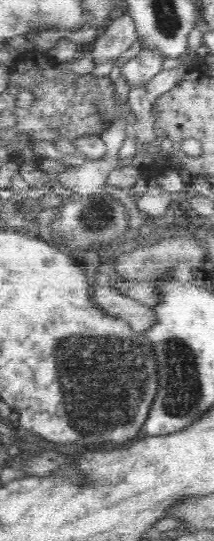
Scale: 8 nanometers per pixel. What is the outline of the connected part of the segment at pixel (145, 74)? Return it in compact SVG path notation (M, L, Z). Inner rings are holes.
M142 50L136 57L121 66L120 74L130 88L146 84L162 69L166 55L158 50Z

